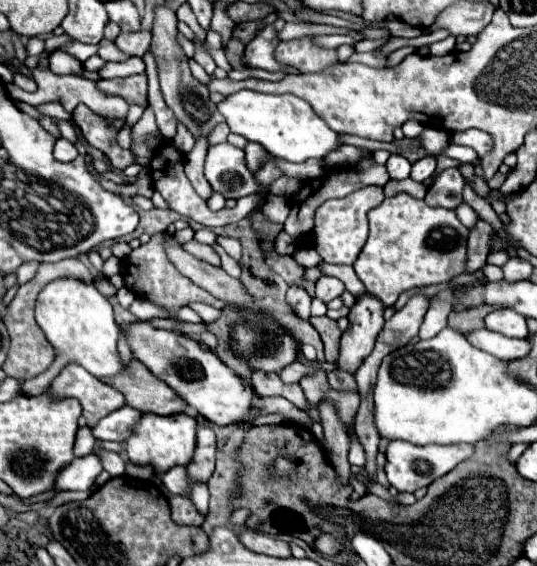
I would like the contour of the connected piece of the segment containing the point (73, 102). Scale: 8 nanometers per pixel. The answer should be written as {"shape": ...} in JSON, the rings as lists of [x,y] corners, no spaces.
{"shape":[[[33,67],[31,73],[33,73],[33,79],[37,81],[38,90],[36,90],[36,92],[23,90],[23,95],[21,95],[21,101],[23,103],[41,105],[49,103],[49,101],[59,101],[69,113],[71,113],[79,103],[85,103],[85,105],[87,105],[93,113],[97,113],[97,115],[121,115],[121,117],[127,115],[129,105],[125,103],[125,99],[105,99],[105,95],[101,95],[101,91],[95,89],[95,81],[83,79],[83,77],[79,77],[79,75],[55,75],[55,73],[53,73],[51,69],[47,69],[47,67]]]}

